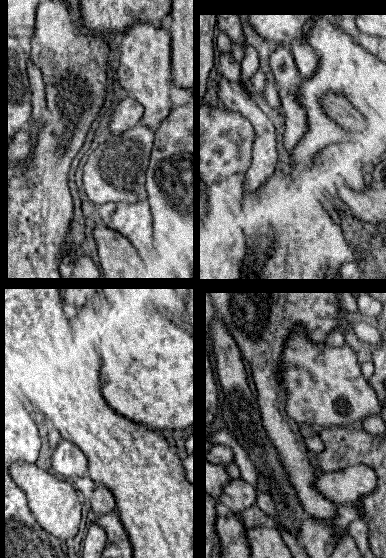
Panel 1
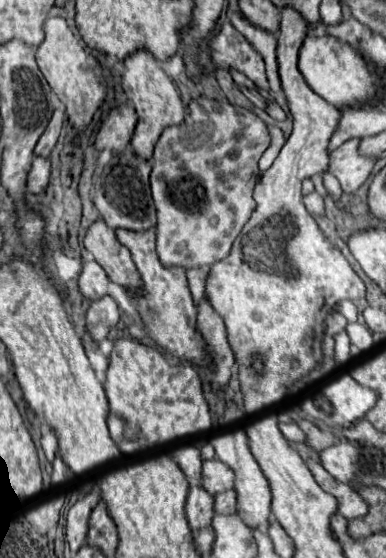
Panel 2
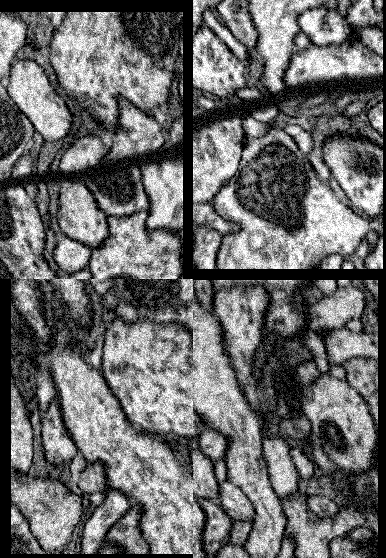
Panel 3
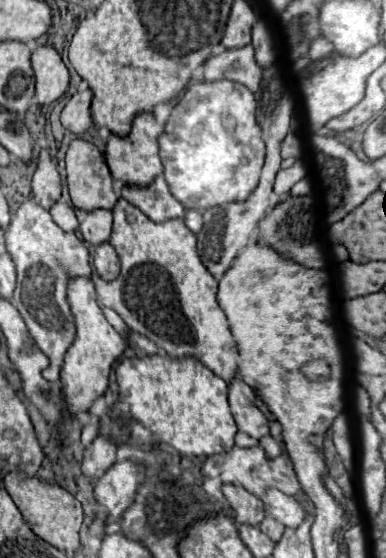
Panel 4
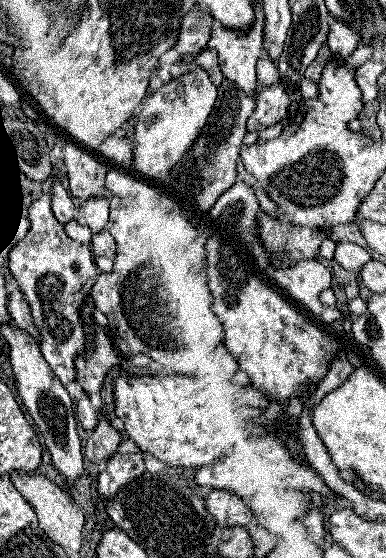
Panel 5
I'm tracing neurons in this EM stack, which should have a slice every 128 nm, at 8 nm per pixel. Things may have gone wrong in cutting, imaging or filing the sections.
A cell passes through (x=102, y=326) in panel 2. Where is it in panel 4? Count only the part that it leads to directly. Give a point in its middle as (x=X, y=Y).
(x=106, y=262)

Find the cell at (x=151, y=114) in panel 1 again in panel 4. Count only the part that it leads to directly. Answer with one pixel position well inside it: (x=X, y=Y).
(x=134, y=161)

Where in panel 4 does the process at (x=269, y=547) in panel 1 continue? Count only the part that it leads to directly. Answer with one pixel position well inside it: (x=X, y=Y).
(x=262, y=548)

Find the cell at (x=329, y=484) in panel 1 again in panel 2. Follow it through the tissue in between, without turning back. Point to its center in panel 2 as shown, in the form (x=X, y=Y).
(x=343, y=461)

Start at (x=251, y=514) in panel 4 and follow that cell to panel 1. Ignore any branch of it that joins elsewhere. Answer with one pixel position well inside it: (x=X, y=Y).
(x=235, y=549)

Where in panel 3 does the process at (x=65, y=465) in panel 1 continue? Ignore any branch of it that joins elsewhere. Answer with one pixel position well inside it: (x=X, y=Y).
(x=58, y=448)

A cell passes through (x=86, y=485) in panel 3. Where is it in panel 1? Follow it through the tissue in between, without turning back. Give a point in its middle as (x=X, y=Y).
(x=102, y=500)

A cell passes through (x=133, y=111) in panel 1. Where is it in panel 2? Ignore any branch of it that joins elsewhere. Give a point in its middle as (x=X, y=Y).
(x=117, y=130)

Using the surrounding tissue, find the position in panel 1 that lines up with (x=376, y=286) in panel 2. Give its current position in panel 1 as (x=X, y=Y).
(x=382, y=257)

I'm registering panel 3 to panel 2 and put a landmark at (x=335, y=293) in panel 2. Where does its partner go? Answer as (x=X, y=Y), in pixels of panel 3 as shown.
(x=332, y=242)

